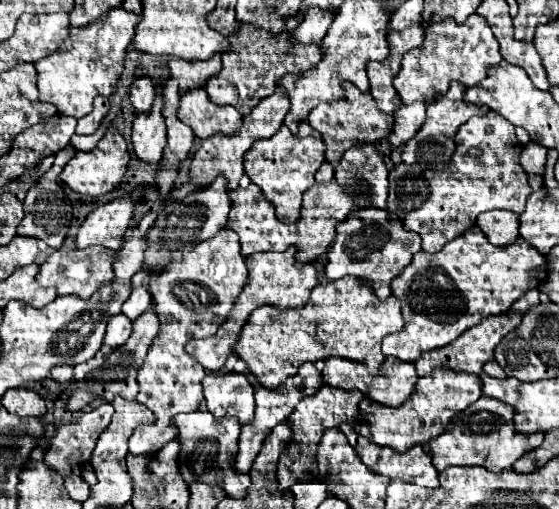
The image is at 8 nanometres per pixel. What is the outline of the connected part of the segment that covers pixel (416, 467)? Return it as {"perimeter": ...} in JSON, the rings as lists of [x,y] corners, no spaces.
{"perimeter":[[[340,425],[340,429],[346,433],[350,445],[356,449],[362,463],[366,463],[370,471],[384,475],[388,479],[402,479],[424,487],[440,485],[438,471],[434,469],[430,455],[420,445],[414,445],[410,453],[394,453],[392,449],[374,445],[372,441],[364,439],[350,425]]]}

